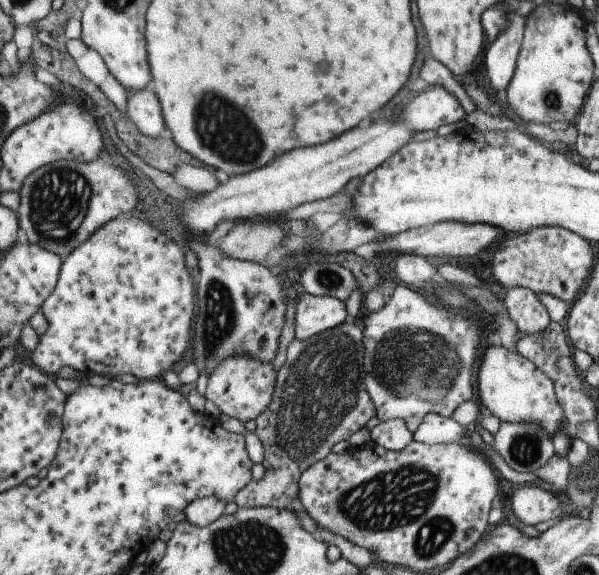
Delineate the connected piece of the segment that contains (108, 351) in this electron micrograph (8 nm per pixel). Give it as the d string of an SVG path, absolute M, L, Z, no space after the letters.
M133 214L130 219L117 220L113 218L105 222L103 226L99 226L95 232L91 233L91 236L85 242L82 242L75 250L72 250L71 254L67 254L65 258L62 258L55 288L43 300L43 304L39 308L39 312L47 320L47 328L45 328L43 334L39 335L39 342L30 351L29 360L48 376L55 376L59 368L69 366L69 368L73 368L76 372L88 375L100 374L110 379L113 376L119 376L119 374L131 374L136 379L136 382L160 378L171 364L181 358L181 354L183 354L189 345L188 340L190 340L192 334L191 325L194 314L196 313L192 298L195 288L192 286L189 270L185 267L183 258L185 258L185 252L183 252L181 247L178 247L176 242L166 238L163 233L153 227L153 224L150 225Z

